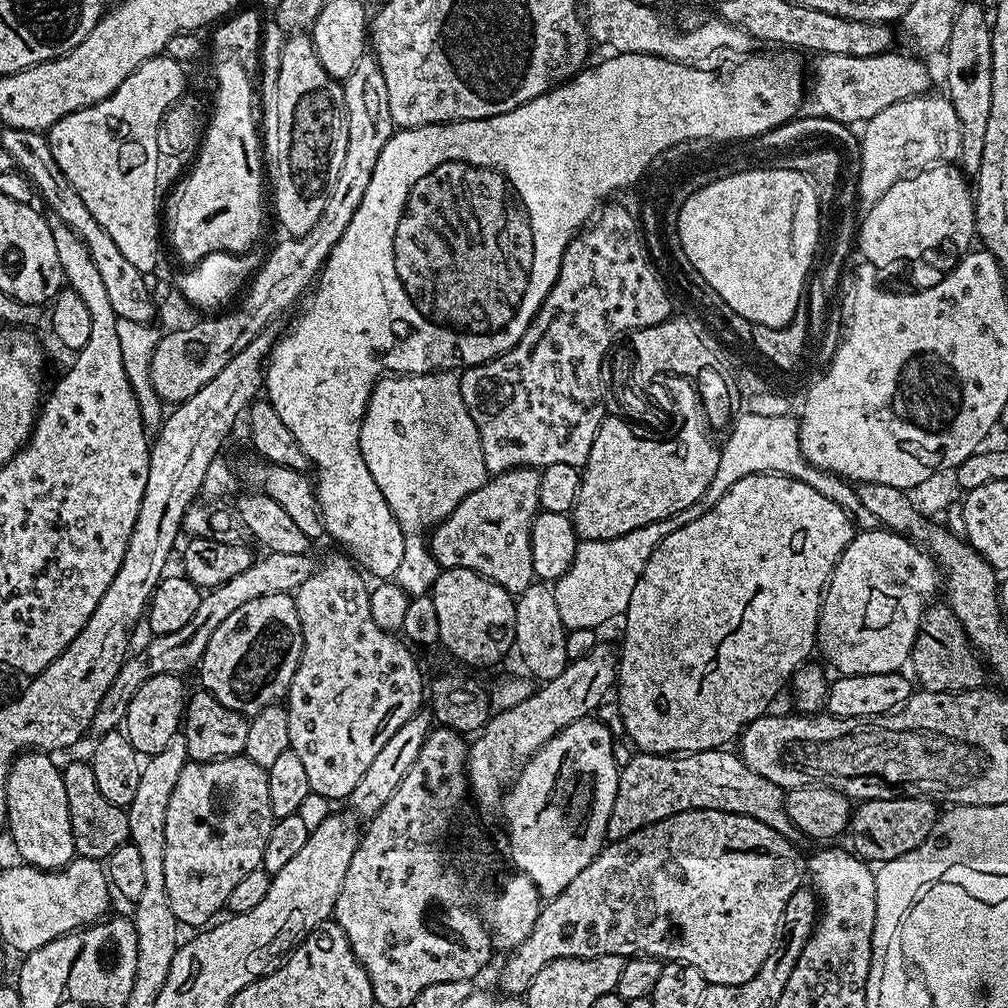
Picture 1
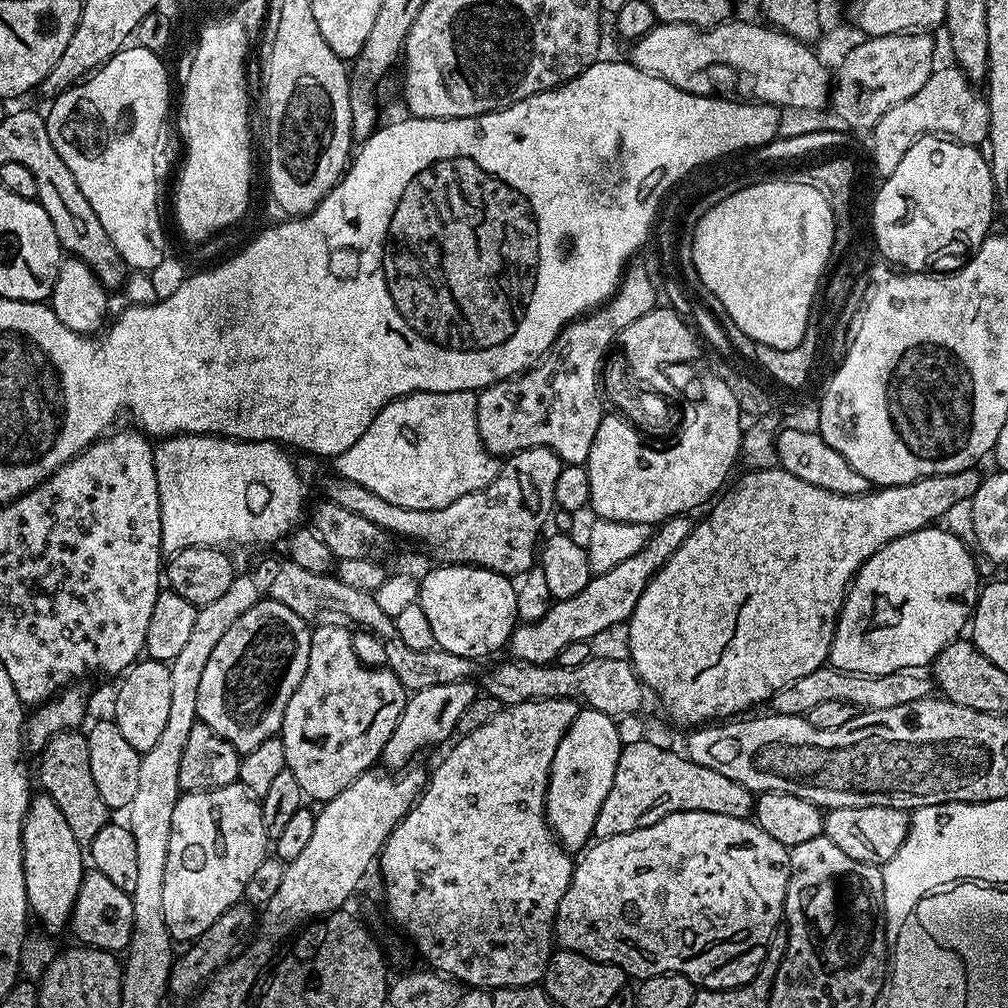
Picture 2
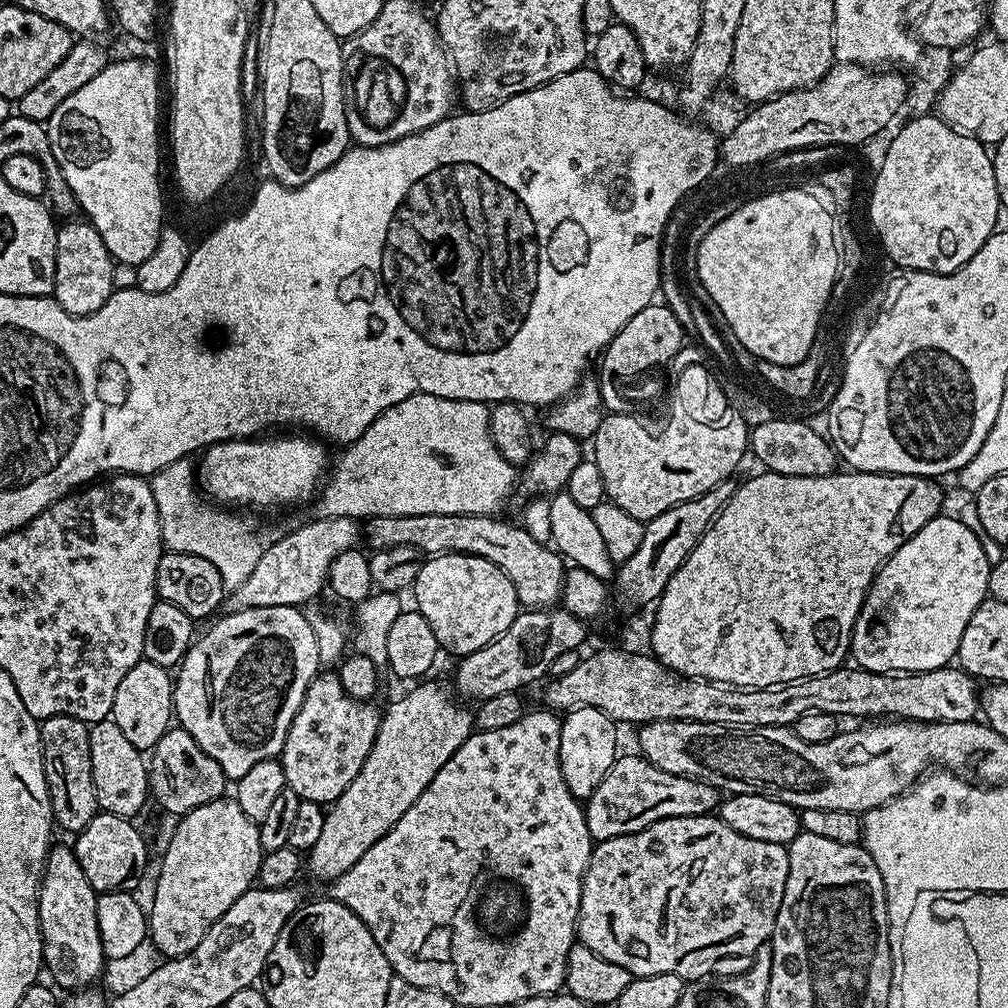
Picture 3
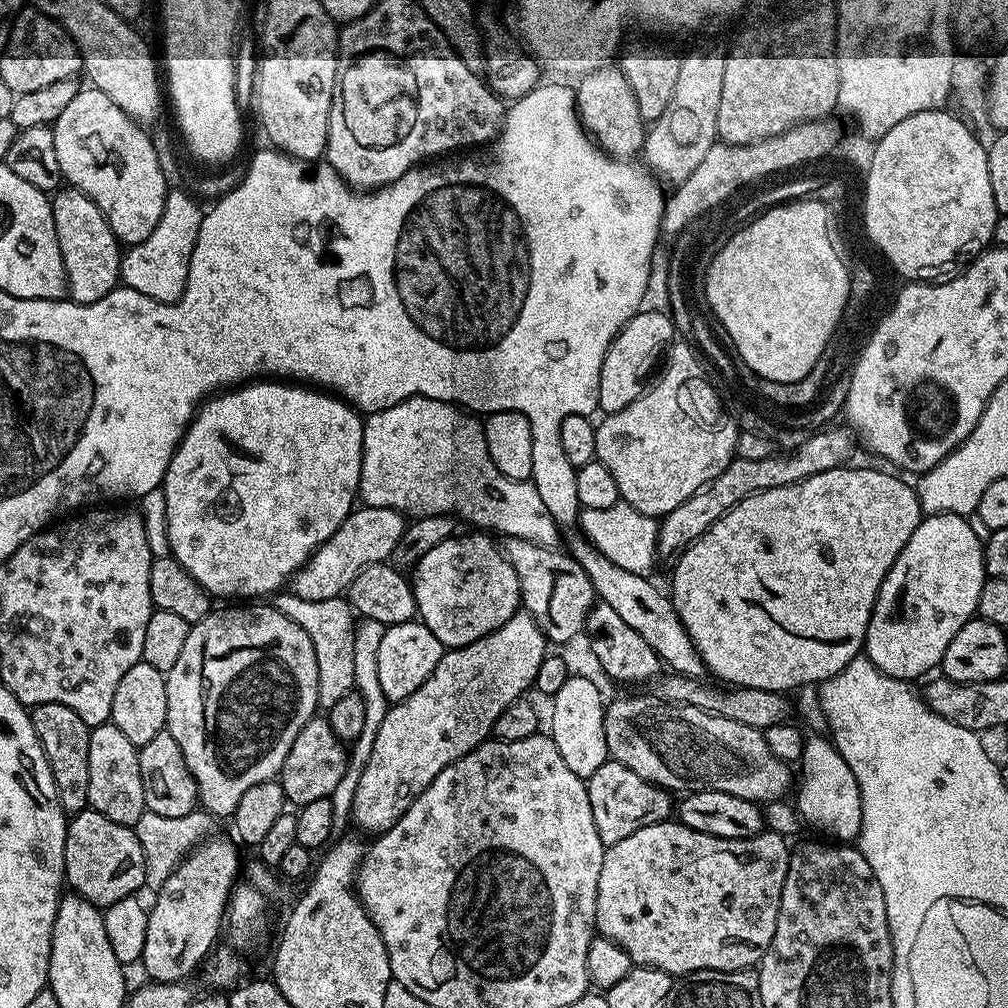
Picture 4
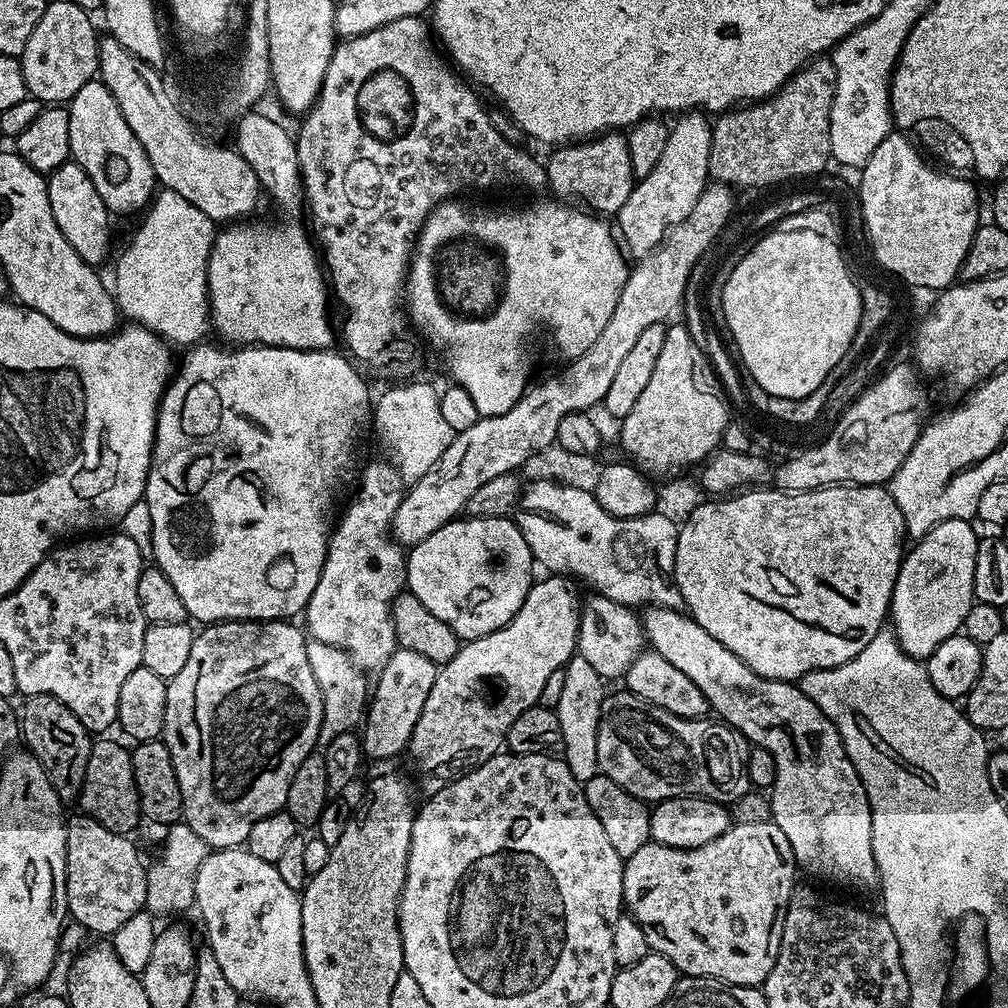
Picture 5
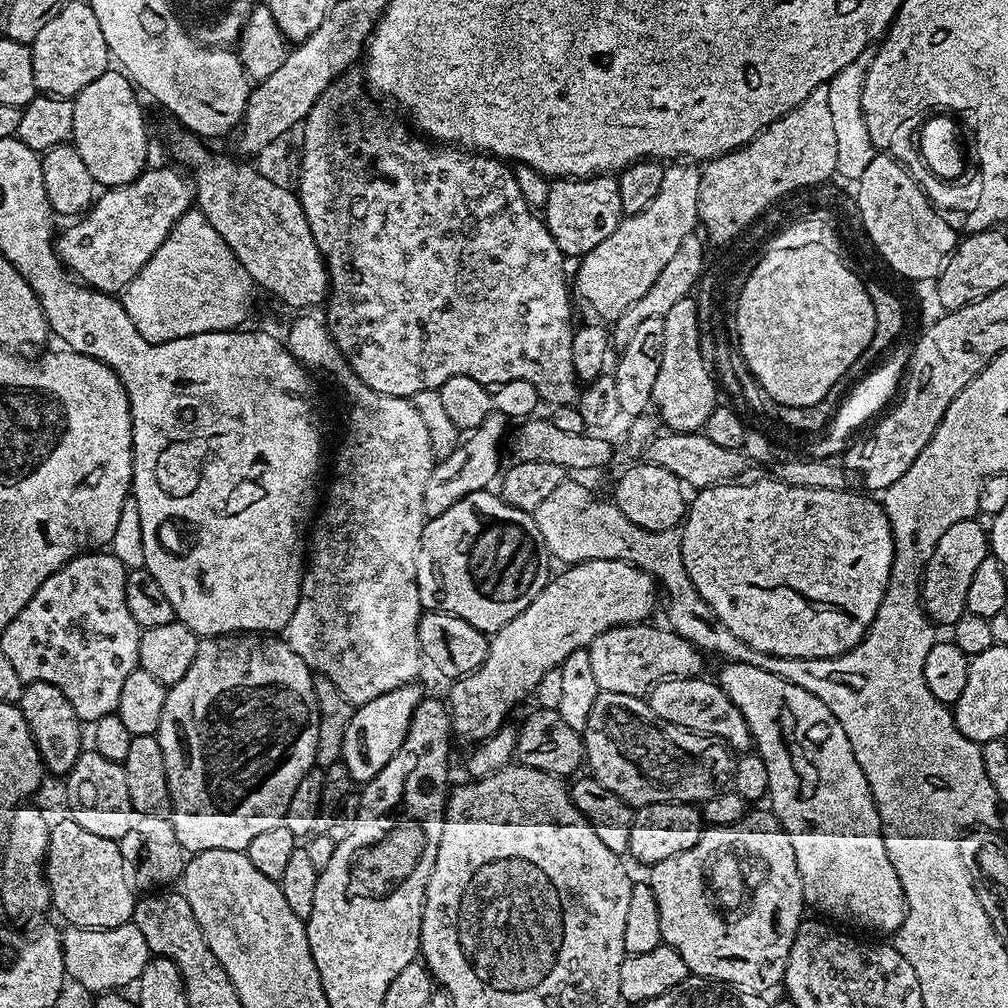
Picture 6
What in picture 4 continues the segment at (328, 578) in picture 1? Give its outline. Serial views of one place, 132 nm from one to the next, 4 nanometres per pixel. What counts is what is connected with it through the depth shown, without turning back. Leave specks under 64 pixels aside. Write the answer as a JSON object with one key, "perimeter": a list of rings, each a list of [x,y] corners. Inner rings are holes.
{"perimeter":[[[327,719],[308,720],[306,726],[298,730],[298,738],[294,738],[294,746],[290,746],[290,754],[286,754],[286,762],[278,777],[285,801],[289,805],[299,806],[306,802],[318,802],[318,798],[331,797],[347,765],[345,745],[333,734]]]}

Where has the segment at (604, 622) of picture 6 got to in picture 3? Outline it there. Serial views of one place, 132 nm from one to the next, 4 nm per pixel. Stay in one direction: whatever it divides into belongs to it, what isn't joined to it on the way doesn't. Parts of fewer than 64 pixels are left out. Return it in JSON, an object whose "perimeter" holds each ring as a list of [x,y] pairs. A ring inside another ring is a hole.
{"perimeter":[[[428,682],[409,687],[412,689],[405,696],[383,709],[374,746],[362,770],[358,770],[358,778],[327,809],[322,834],[306,856],[307,871],[309,868],[323,882],[337,880],[386,835],[418,802],[422,790],[434,782],[434,774],[450,762],[454,750],[472,736],[473,709],[457,699],[449,685],[448,689],[444,684],[424,683]]]}

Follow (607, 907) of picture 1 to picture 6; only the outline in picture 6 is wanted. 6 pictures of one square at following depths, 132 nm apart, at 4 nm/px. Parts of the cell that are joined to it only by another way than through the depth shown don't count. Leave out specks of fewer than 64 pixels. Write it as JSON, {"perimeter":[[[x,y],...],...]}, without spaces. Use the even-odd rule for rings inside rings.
{"perimeter":[[[752,810],[752,811],[749,811],[749,813],[748,813],[748,815],[747,815],[747,816],[744,816],[744,817],[742,817],[742,819],[741,819],[741,820],[739,820],[739,822],[737,822],[737,824],[731,824],[731,825],[730,825],[730,826],[722,826],[722,827],[721,827],[721,828],[714,828],[714,827],[711,827],[711,826],[708,826],[708,827],[705,827],[705,830],[704,830],[704,833],[702,833],[702,835],[701,835],[701,836],[700,836],[700,837],[699,837],[699,838],[698,838],[698,842],[697,842],[697,843],[696,843],[696,844],[695,844],[695,845],[694,845],[694,846],[690,846],[690,850],[682,850],[682,854],[674,854],[674,858],[666,858],[666,859],[665,859],[665,860],[663,860],[663,861],[662,861],[662,862],[658,862],[658,863],[657,863],[657,864],[653,864],[653,865],[651,865],[651,868],[650,868],[650,871],[649,871],[649,872],[652,872],[652,873],[650,873],[650,874],[649,874],[649,876],[646,876],[646,883],[647,883],[647,884],[649,884],[649,885],[650,885],[650,887],[652,887],[652,889],[653,889],[653,890],[654,890],[654,898],[655,898],[655,899],[656,899],[656,901],[657,901],[657,902],[658,902],[658,922],[662,922],[662,941],[663,941],[663,943],[666,943],[666,944],[668,944],[668,945],[669,945],[669,946],[670,946],[670,947],[672,947],[672,948],[673,948],[673,949],[674,949],[674,950],[678,950],[678,954],[682,954],[682,960],[683,960],[683,961],[684,961],[684,962],[686,962],[686,966],[687,966],[687,967],[688,967],[688,970],[689,970],[689,973],[691,973],[691,975],[694,975],[694,976],[702,976],[702,977],[704,977],[704,979],[705,979],[705,980],[715,980],[715,981],[717,981],[717,982],[719,982],[719,983],[721,983],[721,984],[726,984],[726,985],[729,985],[729,986],[731,986],[731,987],[733,987],[733,988],[735,988],[735,989],[737,989],[737,990],[743,990],[743,991],[746,991],[746,992],[754,992],[754,993],[757,993],[757,994],[764,994],[764,993],[767,993],[767,991],[766,991],[766,990],[767,990],[767,988],[772,988],[772,987],[774,987],[774,986],[775,986],[775,984],[776,984],[776,987],[777,987],[777,985],[779,985],[779,984],[780,984],[780,983],[781,983],[781,981],[783,981],[783,978],[784,978],[784,971],[785,971],[785,970],[786,970],[786,964],[787,964],[787,962],[788,962],[788,959],[789,959],[789,958],[790,958],[790,950],[791,950],[791,949],[792,949],[792,947],[791,947],[791,946],[789,946],[789,945],[788,945],[788,942],[790,942],[790,938],[795,938],[795,937],[796,937],[796,935],[797,935],[797,934],[798,934],[798,930],[799,930],[799,929],[800,929],[800,922],[801,922],[801,920],[800,920],[800,919],[798,919],[798,912],[806,912],[806,901],[805,901],[805,899],[804,899],[804,883],[803,883],[803,882],[802,882],[802,878],[801,878],[801,877],[800,877],[800,875],[799,875],[799,874],[798,874],[798,862],[797,862],[797,861],[796,861],[796,859],[795,859],[795,858],[794,858],[794,856],[790,856],[790,860],[778,860],[778,858],[780,858],[780,856],[788,856],[788,854],[786,854],[786,852],[788,852],[788,850],[784,850],[784,846],[786,846],[786,844],[784,844],[784,842],[780,842],[780,840],[778,840],[778,832],[780,832],[780,834],[782,834],[782,836],[787,836],[787,838],[786,838],[786,842],[790,842],[790,838],[789,838],[789,837],[788,837],[788,835],[787,835],[787,834],[786,834],[786,830],[785,830],[785,829],[784,829],[784,828],[783,828],[783,827],[782,827],[782,825],[780,825],[780,822],[779,822],[779,820],[777,820],[777,819],[776,819],[776,817],[775,817],[775,816],[773,816],[773,815],[772,815],[772,813],[771,813],[771,811],[768,811],[768,810],[764,810],[764,812],[756,812],[756,810]],[[730,840],[732,840],[732,842],[736,842],[736,840],[738,840],[738,844],[748,844],[748,848],[750,848],[750,850],[752,850],[752,852],[754,852],[754,854],[758,854],[758,856],[762,856],[762,858],[764,858],[764,860],[766,860],[766,864],[768,864],[768,868],[770,868],[770,870],[768,870],[768,878],[766,878],[766,880],[764,880],[764,882],[752,882],[752,878],[750,878],[750,876],[744,876],[744,874],[740,874],[740,848],[738,848],[738,860],[736,860],[736,862],[734,862],[734,860],[724,860],[724,884],[722,884],[722,886],[724,886],[724,888],[726,888],[726,894],[734,894],[734,904],[736,904],[736,902],[738,902],[738,898],[740,898],[740,890],[742,890],[742,888],[748,888],[748,900],[746,900],[746,904],[750,904],[750,906],[754,906],[754,908],[752,908],[752,914],[748,914],[748,916],[746,916],[746,918],[744,918],[744,920],[740,920],[740,922],[738,922],[738,924],[734,924],[734,926],[732,926],[732,920],[730,920],[730,918],[722,918],[722,922],[720,922],[720,924],[724,924],[724,926],[730,926],[730,928],[726,928],[726,930],[724,930],[724,932],[726,932],[726,934],[716,934],[716,932],[712,932],[712,934],[708,934],[708,932],[706,932],[706,934],[702,934],[702,924],[704,924],[704,922],[708,922],[708,924],[710,924],[710,922],[712,922],[712,926],[714,926],[714,924],[716,924],[716,916],[708,916],[708,914],[712,914],[712,910],[714,910],[714,908],[710,908],[710,900],[704,900],[704,894],[700,894],[700,888],[702,888],[702,886],[700,886],[700,884],[702,884],[702,876],[704,876],[704,872],[702,872],[702,870],[696,870],[696,862],[700,862],[700,860],[702,860],[702,858],[704,858],[704,856],[706,856],[706,852],[708,852],[708,850],[714,850],[714,848],[720,848],[720,844],[726,844],[726,842],[730,842]]]}

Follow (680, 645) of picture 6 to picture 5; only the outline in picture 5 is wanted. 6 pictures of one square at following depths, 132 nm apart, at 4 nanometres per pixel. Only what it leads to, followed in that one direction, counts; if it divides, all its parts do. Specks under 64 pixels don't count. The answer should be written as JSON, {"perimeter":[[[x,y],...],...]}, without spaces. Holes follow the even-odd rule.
{"perimeter":[[[592,594],[588,601],[580,604],[580,625],[576,634],[576,652],[598,674],[603,676],[605,681],[612,682],[612,679],[623,677],[629,666],[634,662],[638,653],[645,651],[646,637],[641,619],[636,616],[631,607],[627,604],[619,604],[610,598],[599,594]]]}

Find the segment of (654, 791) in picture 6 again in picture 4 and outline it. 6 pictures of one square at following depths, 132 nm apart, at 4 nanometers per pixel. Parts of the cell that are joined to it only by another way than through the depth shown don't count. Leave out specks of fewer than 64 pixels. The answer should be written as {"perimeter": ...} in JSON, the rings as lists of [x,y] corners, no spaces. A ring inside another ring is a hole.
{"perimeter":[[[624,696],[613,704],[609,703],[604,710],[609,757],[634,770],[638,778],[646,778],[651,784],[657,784],[665,790],[722,790],[722,794],[738,794],[738,798],[757,802],[781,799],[785,795],[788,783],[791,780],[793,783],[793,773],[792,776],[788,773],[789,765],[772,753],[761,729],[746,726],[725,716],[715,716],[712,712],[689,704],[659,703],[655,704],[648,696]]]}

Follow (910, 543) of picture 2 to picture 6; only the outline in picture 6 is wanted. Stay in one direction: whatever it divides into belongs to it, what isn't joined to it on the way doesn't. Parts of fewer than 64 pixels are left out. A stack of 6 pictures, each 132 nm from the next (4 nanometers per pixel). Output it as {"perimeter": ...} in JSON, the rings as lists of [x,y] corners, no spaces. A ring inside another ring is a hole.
{"perimeter":[[[979,519],[954,522],[942,538],[938,538],[938,546],[934,546],[934,554],[924,568],[922,581],[922,603],[924,611],[937,625],[951,626],[957,618],[963,616],[966,609],[966,590],[970,590],[970,581],[974,578],[974,570],[982,563],[982,558],[990,555],[990,536],[979,524]]]}

